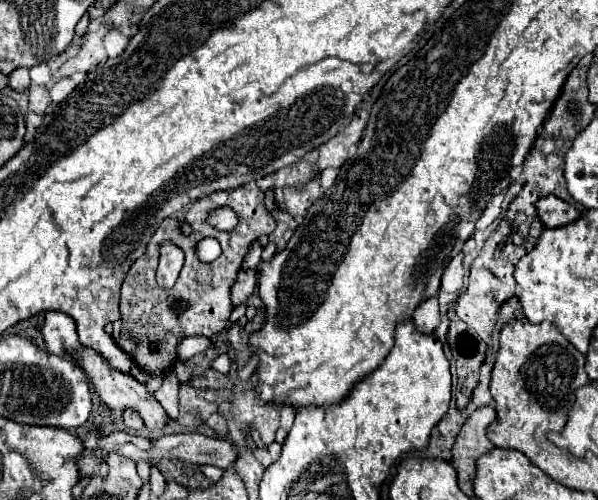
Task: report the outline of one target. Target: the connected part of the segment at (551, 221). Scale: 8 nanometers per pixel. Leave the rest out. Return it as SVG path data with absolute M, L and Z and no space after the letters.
M554 195L538 199L536 201L536 211L538 211L540 221L546 227L560 227L560 225L572 223L574 219L580 217L580 213L572 205L568 205L566 201L562 201L562 199L554 197Z

